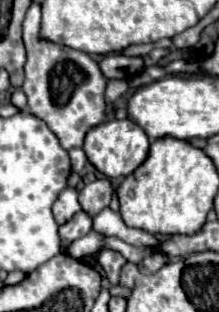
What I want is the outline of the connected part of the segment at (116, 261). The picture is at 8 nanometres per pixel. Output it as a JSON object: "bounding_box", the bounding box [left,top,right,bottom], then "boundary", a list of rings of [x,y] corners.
{"bounding_box":[96,248,126,286],"boundary":[[[102,248],[98,250],[96,254],[96,260],[102,264],[108,280],[112,286],[118,286],[118,274],[120,274],[120,268],[126,264],[124,256],[112,248]]]}

